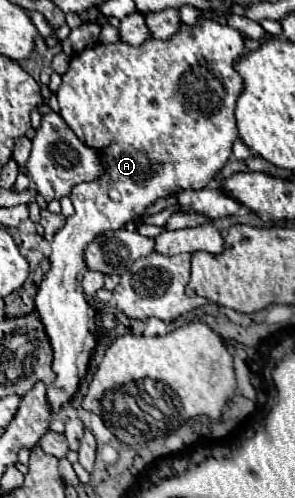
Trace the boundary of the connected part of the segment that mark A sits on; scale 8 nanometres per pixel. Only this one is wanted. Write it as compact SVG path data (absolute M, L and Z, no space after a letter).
M201 19L197 25L181 23L177 35L163 41L147 39L139 47L127 43L97 43L71 59L63 83L57 89L61 117L81 141L101 149L105 173L97 181L73 187L69 197L75 213L67 217L65 225L55 233L51 241L53 251L49 255L49 269L37 287L35 307L43 319L55 353L53 371L57 373L57 379L47 387L47 401L53 411L57 411L77 391L77 357L83 351L83 345L87 345L85 339L89 335L89 303L81 287L83 273L87 271L83 257L85 247L97 235L125 227L127 221L141 215L143 209L159 197L185 189L201 189L223 169L231 155L231 145L237 139L233 109L243 83L233 65L241 55L243 35L237 29L221 25L215 19Z

